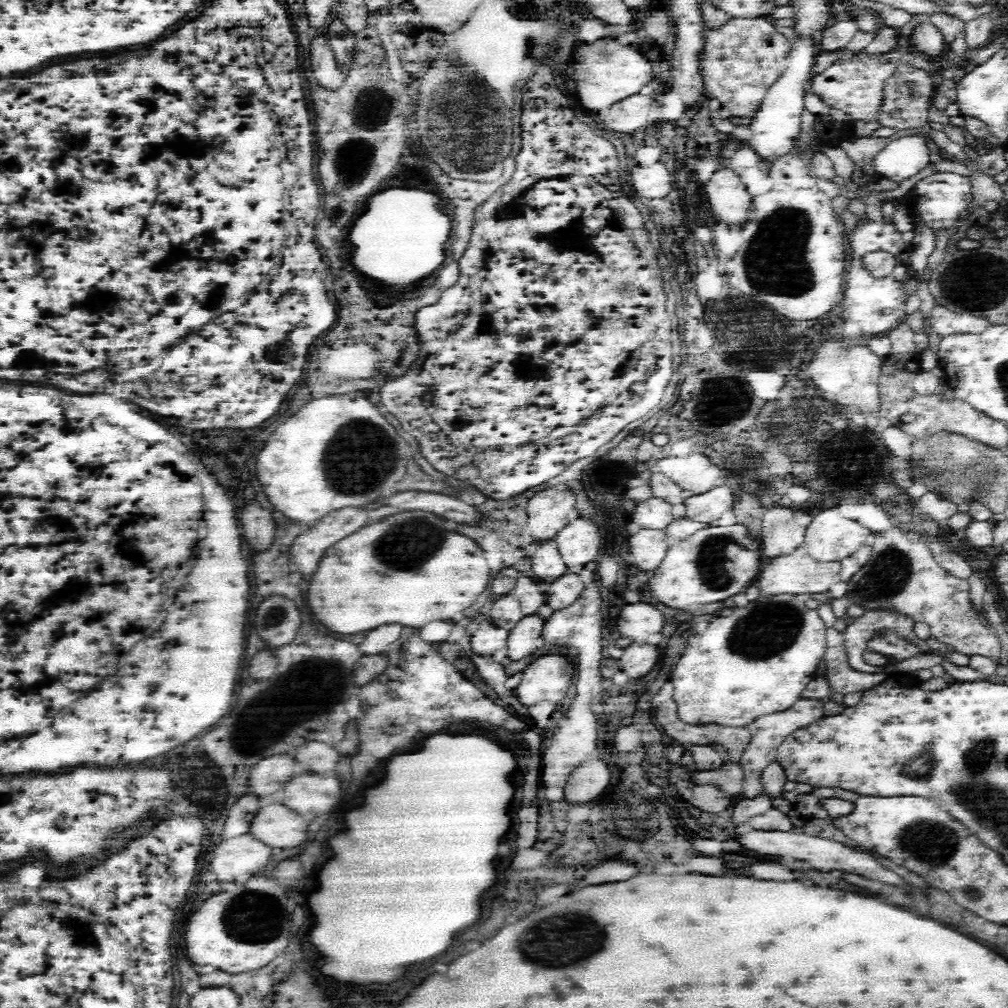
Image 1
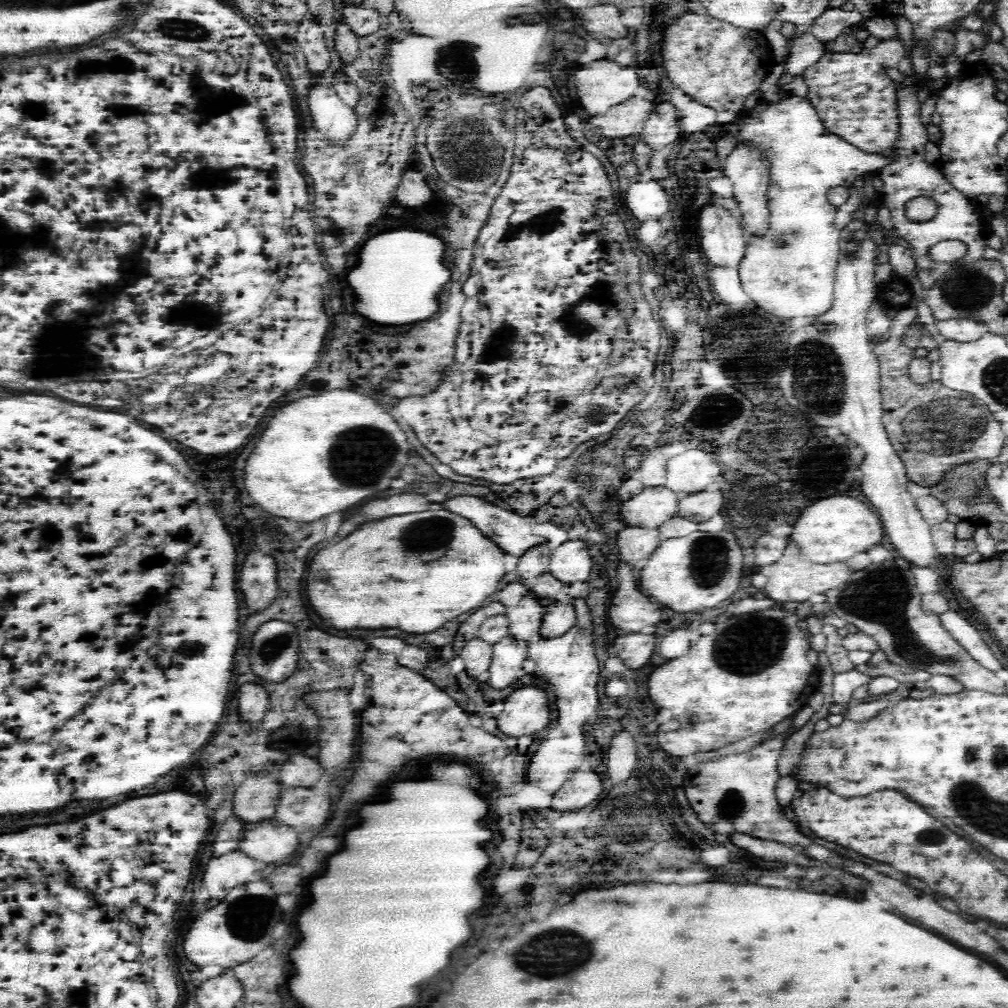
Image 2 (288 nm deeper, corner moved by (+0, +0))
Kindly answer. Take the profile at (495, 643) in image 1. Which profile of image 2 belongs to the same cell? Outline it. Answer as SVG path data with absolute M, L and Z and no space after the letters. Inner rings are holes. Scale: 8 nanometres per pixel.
M480 636L466 642L460 656L466 662L466 670L472 678L476 678L480 684L488 684L490 678L490 660L494 656L494 646L490 642L484 642Z

